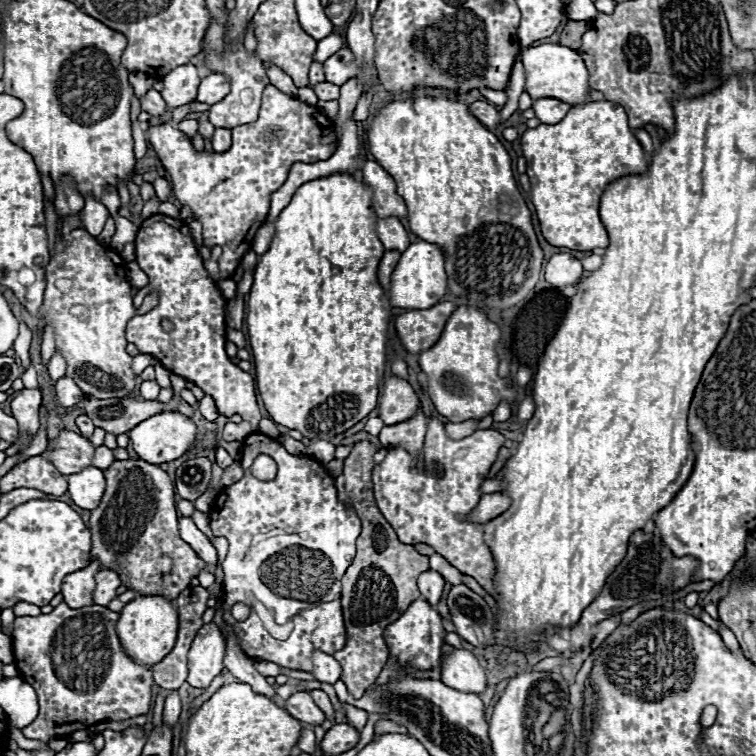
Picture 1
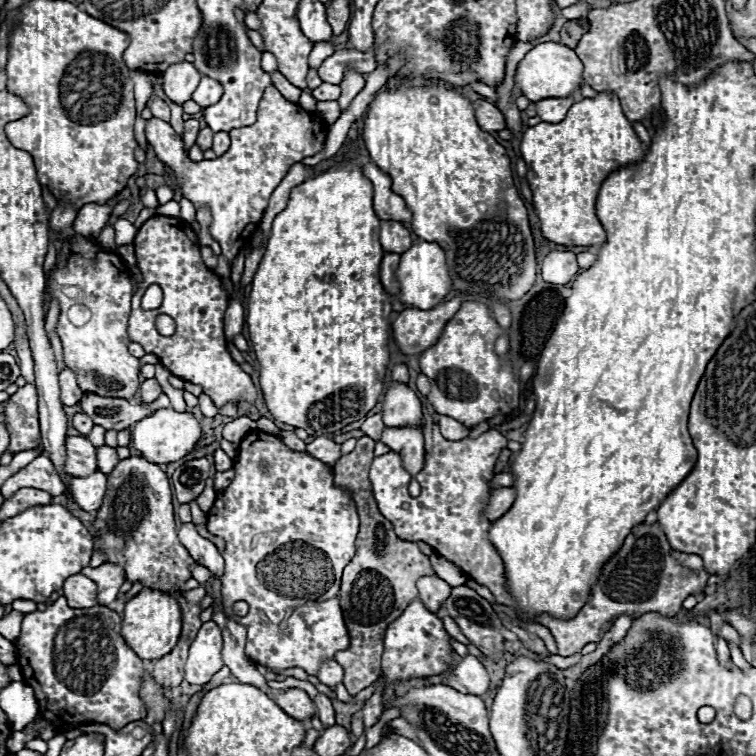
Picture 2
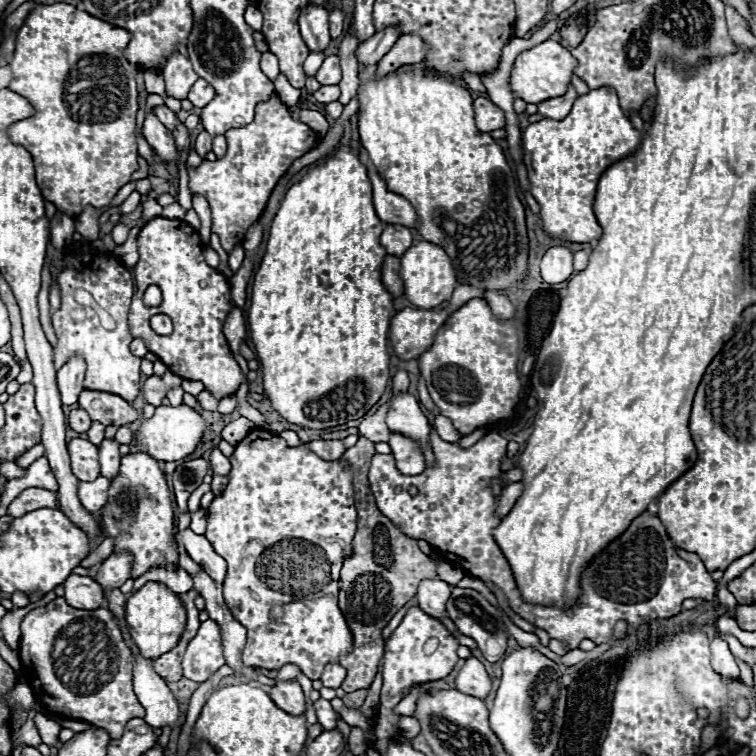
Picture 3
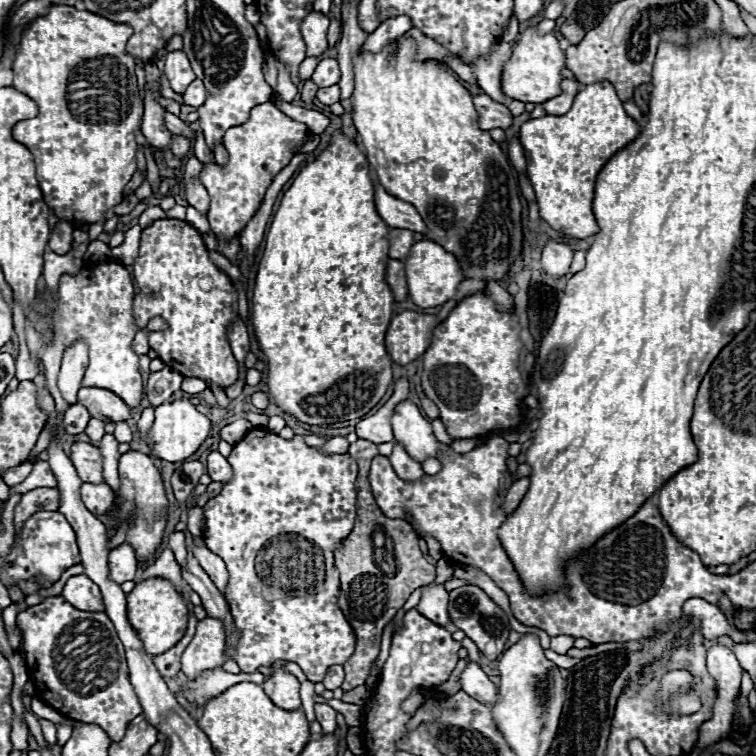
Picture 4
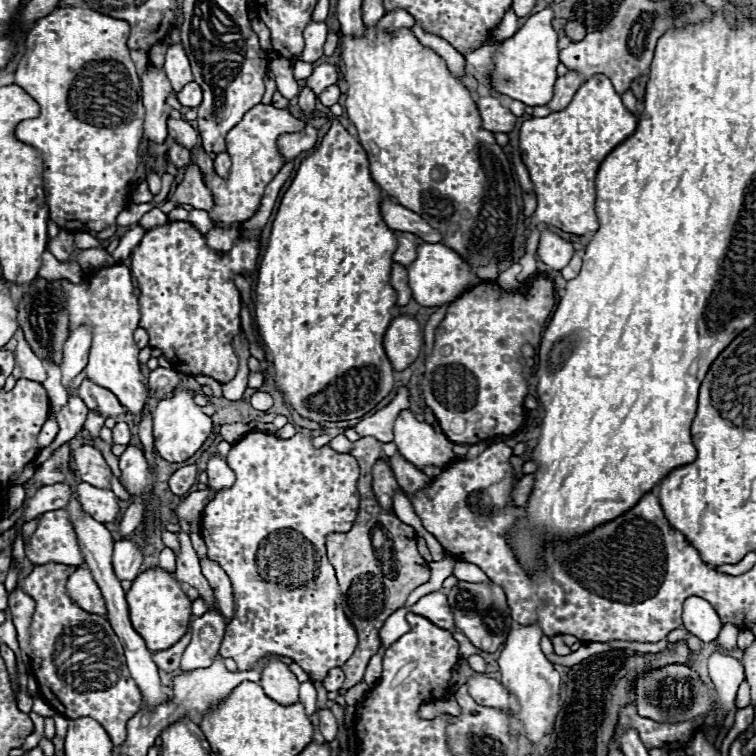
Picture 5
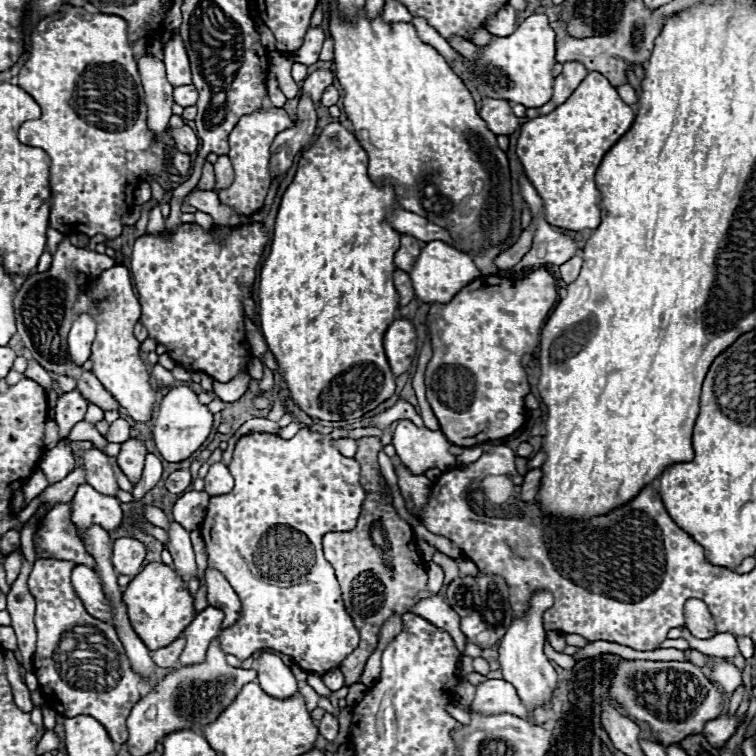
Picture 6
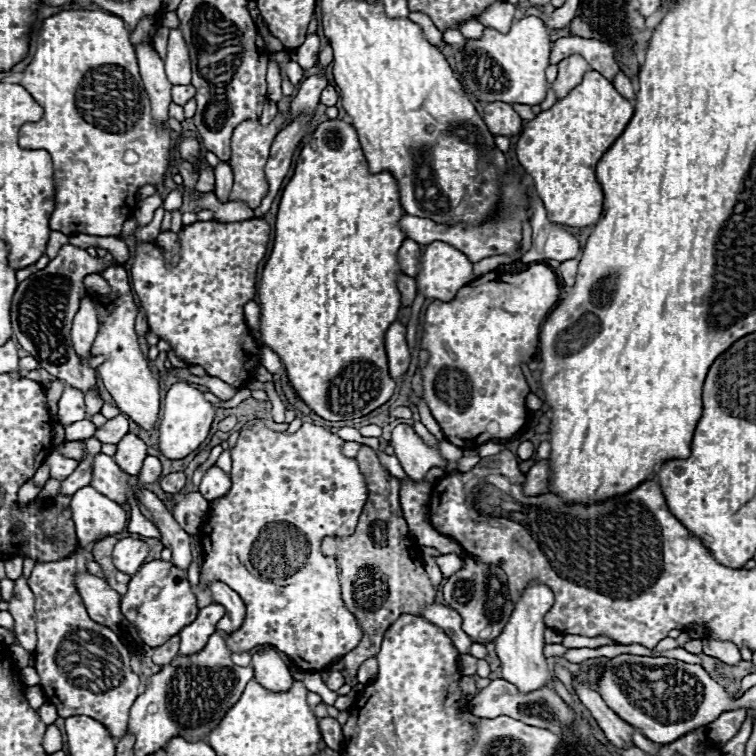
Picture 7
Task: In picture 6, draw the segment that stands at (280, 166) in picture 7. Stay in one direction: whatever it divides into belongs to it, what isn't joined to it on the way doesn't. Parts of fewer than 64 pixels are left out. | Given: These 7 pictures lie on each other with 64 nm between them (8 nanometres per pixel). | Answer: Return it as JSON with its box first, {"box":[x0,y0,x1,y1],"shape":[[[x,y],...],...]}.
{"box":[270,98,316,182],"shape":[[[300,98],[298,104],[298,120],[290,130],[280,132],[272,142],[270,156],[270,176],[272,182],[278,182],[280,176],[292,166],[294,156],[310,144],[316,130],[316,112],[310,98]]]}

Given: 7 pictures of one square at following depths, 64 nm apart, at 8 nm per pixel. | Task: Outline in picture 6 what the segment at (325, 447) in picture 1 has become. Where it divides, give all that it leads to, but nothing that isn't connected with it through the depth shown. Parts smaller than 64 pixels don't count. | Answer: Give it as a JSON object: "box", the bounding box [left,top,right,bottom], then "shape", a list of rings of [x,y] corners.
{"box":[336,438,358,458],"shape":[[[340,438],[340,440],[336,442],[336,446],[338,446],[338,450],[340,450],[344,456],[348,456],[348,458],[352,458],[352,456],[356,454],[356,450],[358,450],[356,440],[350,440],[350,438]]]}

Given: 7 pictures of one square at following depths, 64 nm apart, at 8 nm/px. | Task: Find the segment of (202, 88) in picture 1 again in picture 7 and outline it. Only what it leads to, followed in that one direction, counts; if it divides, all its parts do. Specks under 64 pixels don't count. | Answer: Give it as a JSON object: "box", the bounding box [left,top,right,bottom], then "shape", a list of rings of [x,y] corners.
{"box":[172,86,194,106],"shape":[[[172,86],[172,102],[184,106],[194,96],[194,86]]]}

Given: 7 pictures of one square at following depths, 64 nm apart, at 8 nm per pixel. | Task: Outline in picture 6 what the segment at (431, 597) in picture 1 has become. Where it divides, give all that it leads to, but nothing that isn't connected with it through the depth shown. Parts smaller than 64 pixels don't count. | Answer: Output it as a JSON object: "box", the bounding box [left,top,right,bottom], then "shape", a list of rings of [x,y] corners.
{"box":[412,596,466,652],"shape":[[[432,596],[432,598],[424,598],[420,600],[414,608],[412,608],[414,614],[426,618],[430,624],[446,630],[452,638],[454,638],[454,644],[458,646],[460,652],[464,652],[464,644],[466,644],[466,636],[460,632],[460,626],[458,626],[458,614],[454,614],[454,610],[444,602],[444,598],[440,596]]]}

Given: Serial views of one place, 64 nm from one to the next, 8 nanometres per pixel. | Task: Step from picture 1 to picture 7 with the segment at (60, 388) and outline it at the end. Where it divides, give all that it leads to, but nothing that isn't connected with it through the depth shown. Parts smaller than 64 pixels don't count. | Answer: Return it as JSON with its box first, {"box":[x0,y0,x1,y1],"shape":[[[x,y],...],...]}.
{"box":[72,296,98,358],"shape":[[[84,296],[80,302],[80,310],[74,316],[74,324],[72,324],[72,344],[80,358],[84,358],[90,352],[96,332],[98,332],[98,316],[96,316],[90,296]]]}

